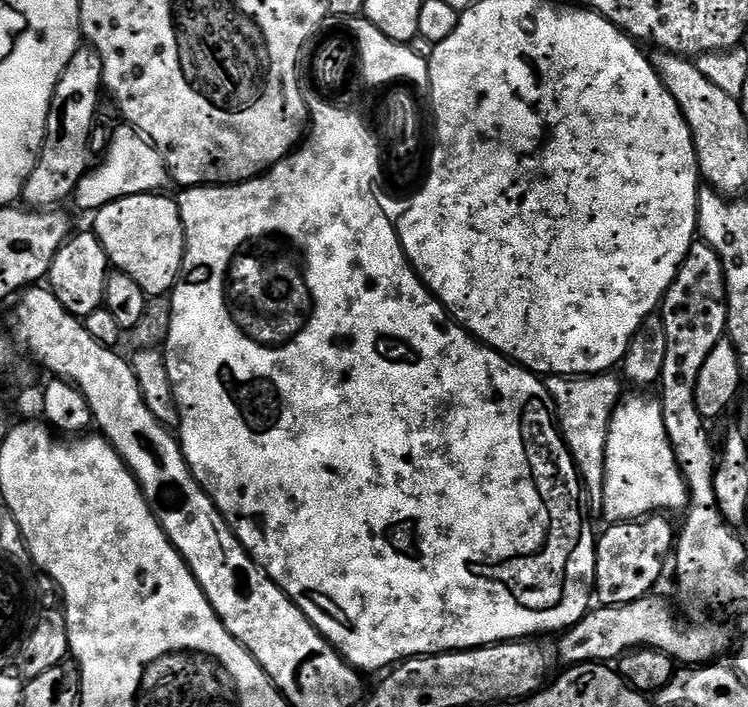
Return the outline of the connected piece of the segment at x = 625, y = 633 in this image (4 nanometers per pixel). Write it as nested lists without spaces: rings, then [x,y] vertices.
[[[649,594],[629,604],[593,607],[574,627],[559,637],[560,656],[565,660],[565,665],[616,662],[637,648],[664,652],[684,666],[699,666],[723,657],[720,655],[732,644],[732,632],[726,625],[692,624],[687,628],[676,617],[677,609],[672,609],[662,597],[656,595]]]

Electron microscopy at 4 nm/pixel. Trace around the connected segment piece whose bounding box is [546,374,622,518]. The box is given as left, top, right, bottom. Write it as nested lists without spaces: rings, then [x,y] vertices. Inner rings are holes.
[[[616,374],[549,376],[546,383],[554,405],[554,415],[558,421],[560,435],[564,437],[564,445],[568,447],[568,452],[576,463],[576,471],[580,474],[587,511],[591,515],[593,512],[597,518],[603,517],[606,438],[608,437],[608,427],[612,421],[612,411],[616,409],[622,399],[621,377]]]

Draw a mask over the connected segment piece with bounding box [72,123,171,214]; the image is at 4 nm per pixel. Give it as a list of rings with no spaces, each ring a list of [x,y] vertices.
[[[121,123],[111,133],[106,156],[109,159],[100,168],[96,167],[80,180],[79,186],[72,195],[77,206],[94,214],[105,208],[110,202],[122,197],[151,195],[165,191],[171,183],[171,176],[165,160],[148,140],[145,140],[136,129]]]

